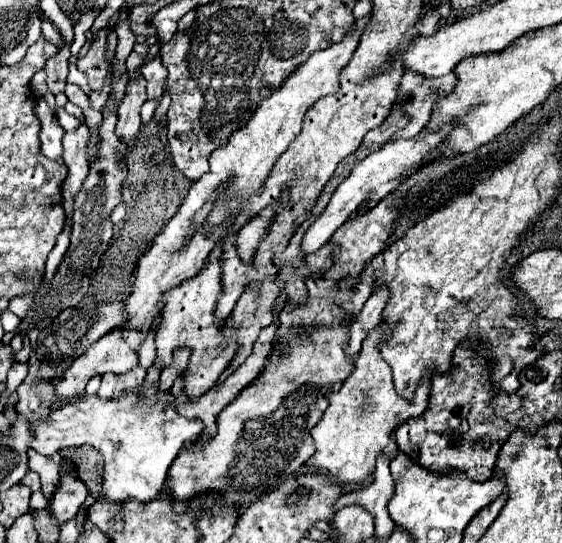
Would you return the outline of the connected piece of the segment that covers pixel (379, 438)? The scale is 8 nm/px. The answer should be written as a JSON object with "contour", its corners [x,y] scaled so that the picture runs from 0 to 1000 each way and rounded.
{"contour":[[[667,602],[653,624],[646,628],[646,643],[632,665],[628,687],[614,698],[603,724],[585,731],[585,750],[575,761],[575,772],[557,786],[553,805],[560,812],[560,834],[550,849],[543,849],[543,864],[557,864],[568,871],[585,871],[600,882],[600,890],[628,893],[646,890],[664,875],[664,860],[678,838],[692,838],[703,845],[706,820],[699,808],[699,794],[735,772],[753,764],[760,753],[760,731],[767,716],[767,698],[753,698],[746,716],[738,720],[738,735],[717,735],[703,713],[696,713],[696,683],[674,650],[674,632],[681,621],[681,602]]]}

